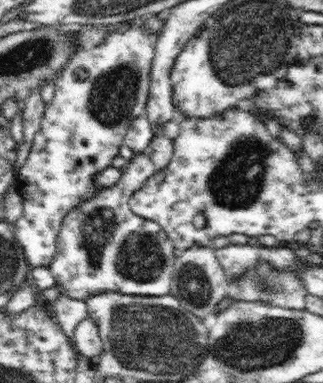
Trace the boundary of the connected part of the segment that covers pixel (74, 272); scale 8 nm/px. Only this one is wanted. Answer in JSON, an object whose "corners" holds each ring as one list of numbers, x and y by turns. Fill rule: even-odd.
{"corners":[[134,152,134,157,126,167,120,169,120,181,109,188,102,188,88,201,74,207,62,221,60,233,56,243,57,253,49,269,56,282,64,288,70,299,84,301,88,295,94,293,120,292,124,295,140,295,146,297,160,297,170,294,172,279,174,278,174,263,177,251,168,234,155,221,141,218,130,209,130,197,138,191,148,177,157,171,151,157,145,152]]}

